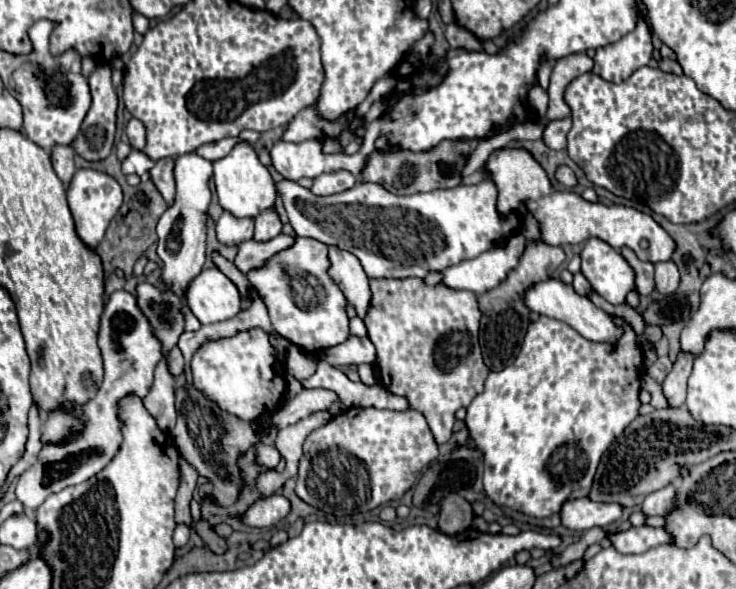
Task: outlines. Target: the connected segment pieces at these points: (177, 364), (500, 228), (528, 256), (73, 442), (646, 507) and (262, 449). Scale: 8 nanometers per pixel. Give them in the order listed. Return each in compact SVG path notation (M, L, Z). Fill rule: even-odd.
M178 347L172 349L170 353L170 371L178 377L184 373L184 357L182 357L182 351Z
M288 179L276 183L276 189L284 197L284 209L298 237L314 237L326 245L336 245L340 249L354 253L360 259L370 279L374 277L406 279L406 277L424 277L430 269L444 271L446 267L452 267L464 259L474 259L484 251L504 245L514 233L522 229L520 213L512 211L506 215L506 219L498 213L496 209L498 191L492 179L486 179L478 185L460 185L454 189L436 189L436 191L414 193L414 195L394 195L386 191L382 185L366 183L366 181L360 181L352 189L328 197L316 197L310 189L304 189L302 185ZM430 223L432 223L432 255L430 255Z
M526 215L524 221L524 229L522 235L526 239L526 249L520 257L520 263L516 269L512 269L508 273L508 277L494 289L478 295L478 305L482 311L482 319L480 319L480 349L482 349L482 359L484 365L490 371L502 371L506 365L510 365L516 357L518 345L522 345L522 339L526 335L526 329L530 325L530 309L524 305L524 293L536 285L542 283L546 279L550 279L552 275L556 275L558 267L564 263L566 255L562 249L554 249L552 245L546 245L540 239L540 225L534 219L534 215Z
M116 291L110 295L100 321L98 347L104 359L104 381L96 397L84 405L86 429L74 435L68 443L46 443L38 455L38 461L18 477L16 497L28 511L38 509L48 495L58 493L64 487L84 483L100 473L112 461L114 453L118 453L118 445L122 445L118 401L126 393L138 393L138 397L144 397L146 389L150 389L154 365L160 361L160 349L158 341L154 341L154 333L150 333L150 323L142 317L132 293Z
M668 485L660 491L650 493L646 501L642 503L642 511L646 515L668 515L676 509L676 489L674 485Z
M260 443L260 445L256 445L256 449L258 449L258 463L260 465L266 465L270 469L274 469L280 463L280 459L282 459L280 457L280 451L274 445Z

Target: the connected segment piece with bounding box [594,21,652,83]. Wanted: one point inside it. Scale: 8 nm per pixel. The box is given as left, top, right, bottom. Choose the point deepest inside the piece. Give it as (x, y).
(617, 62)

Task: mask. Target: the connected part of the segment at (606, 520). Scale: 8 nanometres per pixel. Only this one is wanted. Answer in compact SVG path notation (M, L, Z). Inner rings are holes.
M588 497L568 501L562 507L562 525L568 529L588 531L592 527L608 527L622 517L622 505L618 503L594 503Z

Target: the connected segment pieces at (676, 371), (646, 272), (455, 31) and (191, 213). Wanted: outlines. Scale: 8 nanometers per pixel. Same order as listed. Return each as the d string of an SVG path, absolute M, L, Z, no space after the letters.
M680 351L672 365L672 371L666 375L666 379L662 383L664 395L670 401L670 407L682 407L686 401L686 383L690 377L692 361L694 361L694 357L690 353Z
M622 247L620 253L630 263L630 267L636 271L636 291L640 295L650 295L654 291L654 265L648 261L640 261L636 253L628 247Z
M452 22L446 26L445 37L453 49L483 51L480 41L468 30L460 27L456 22Z
M186 153L176 157L174 167L176 177L176 203L166 209L158 221L158 257L162 259L162 279L170 283L176 293L186 293L190 281L202 271L206 261L206 231L208 231L208 205L210 205L210 177L212 163L198 157L196 153Z

